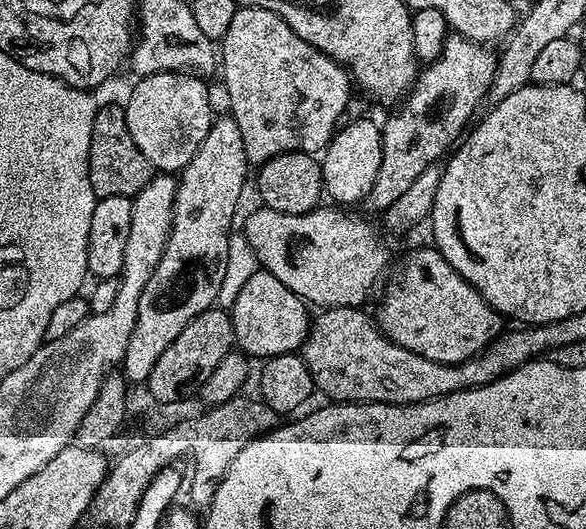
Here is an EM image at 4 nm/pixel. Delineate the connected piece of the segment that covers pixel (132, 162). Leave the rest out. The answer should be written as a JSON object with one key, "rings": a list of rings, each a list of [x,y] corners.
{"rings":[[[121,103],[105,104],[98,109],[92,122],[92,146],[88,174],[92,182],[92,190],[98,198],[116,198],[117,196],[135,197],[148,182],[154,179],[156,172],[151,168],[148,158],[140,154],[140,146],[132,139],[128,131],[128,118],[125,107]]]}

